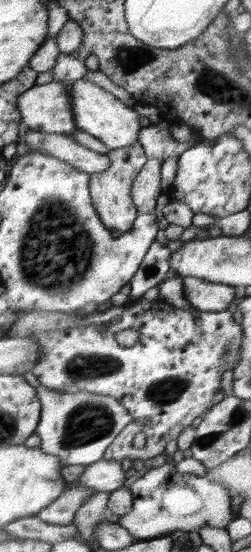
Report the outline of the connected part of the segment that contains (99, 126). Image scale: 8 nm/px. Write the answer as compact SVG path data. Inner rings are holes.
M86 78L68 84L71 89L71 105L76 115L76 126L80 127L82 132L99 138L110 150L138 143L140 121L138 121L138 113L132 111L132 106L126 107L123 101L118 101L115 94L102 86L94 85L93 81L88 81Z

